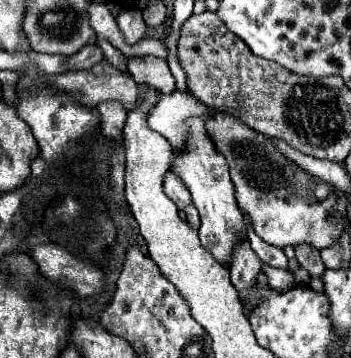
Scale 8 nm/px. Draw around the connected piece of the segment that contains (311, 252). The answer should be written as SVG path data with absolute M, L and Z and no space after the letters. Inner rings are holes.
M303 243L303 245L297 245L295 251L297 251L295 257L297 257L299 265L301 265L312 278L319 278L323 275L326 267L323 265L321 257L319 257L319 249L317 249L317 247Z

